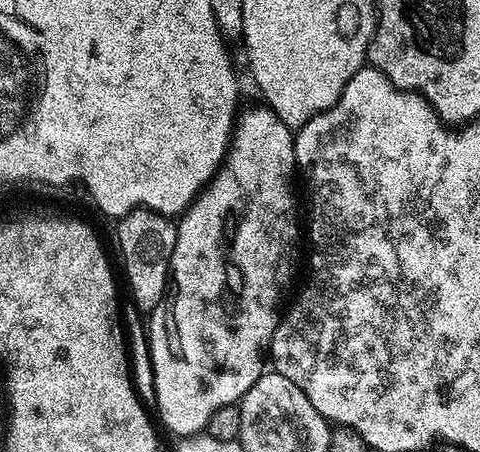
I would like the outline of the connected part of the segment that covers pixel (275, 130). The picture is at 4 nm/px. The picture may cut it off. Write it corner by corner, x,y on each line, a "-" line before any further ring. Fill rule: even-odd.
257,102
254,108
242,107
238,111
233,134
229,137
229,149
225,151
224,162
192,204
185,209
177,224
175,250
171,261
171,284
174,289
177,287
177,293
173,296
173,312
158,310
148,319
149,328
153,331
149,336
149,356
153,359
153,392
157,395
157,412
161,415
162,422
171,431
177,432
176,434
204,433
209,427
211,414
228,404
237,404
266,371
267,349
273,340
279,313
282,311
281,295
293,276
293,263
297,260
297,239
301,236
301,228
297,225
297,200
293,197
292,176
293,172
298,171
294,139
294,129
287,127
264,103

